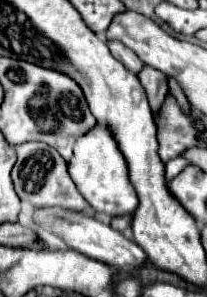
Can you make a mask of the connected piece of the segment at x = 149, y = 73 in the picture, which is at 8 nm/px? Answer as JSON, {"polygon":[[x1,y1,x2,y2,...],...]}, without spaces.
{"polygon":[[145,66,143,72,139,74,139,80,141,80,141,84,147,92,151,112,153,112,153,116,157,116,157,110,161,110,161,102,165,102,165,98,169,96,167,78,159,70,155,70,151,66]]}

